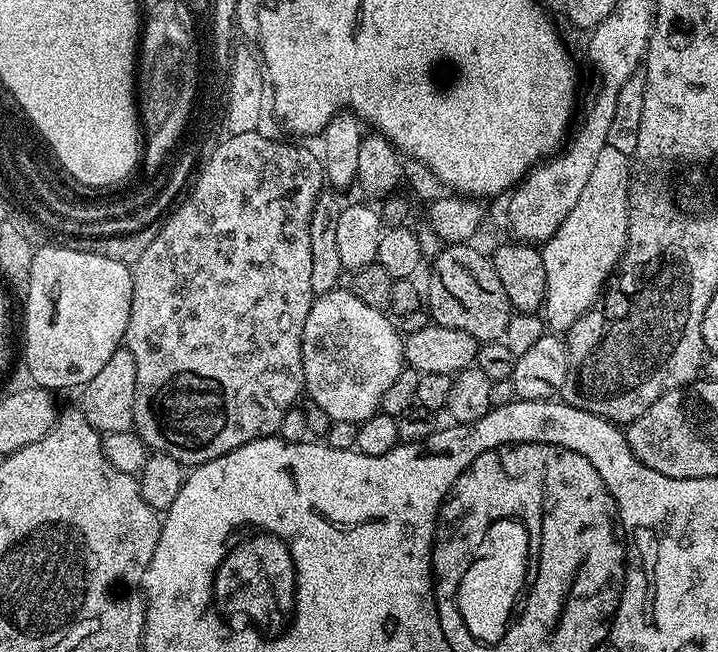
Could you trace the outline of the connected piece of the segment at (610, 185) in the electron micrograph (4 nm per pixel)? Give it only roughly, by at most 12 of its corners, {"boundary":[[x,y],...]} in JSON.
{"boundary":[[598,158],[542,245],[543,319],[564,334],[628,241],[633,161]]}

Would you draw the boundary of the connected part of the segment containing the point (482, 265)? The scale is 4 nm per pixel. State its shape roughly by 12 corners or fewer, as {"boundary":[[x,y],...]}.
{"boundary":[[467,243],[431,261],[431,321],[479,343],[514,309],[491,259]]}

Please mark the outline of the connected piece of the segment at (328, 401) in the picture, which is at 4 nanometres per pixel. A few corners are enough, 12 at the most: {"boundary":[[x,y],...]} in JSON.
{"boundary":[[351,290],[313,299],[307,399],[359,425],[406,366],[402,332]]}

